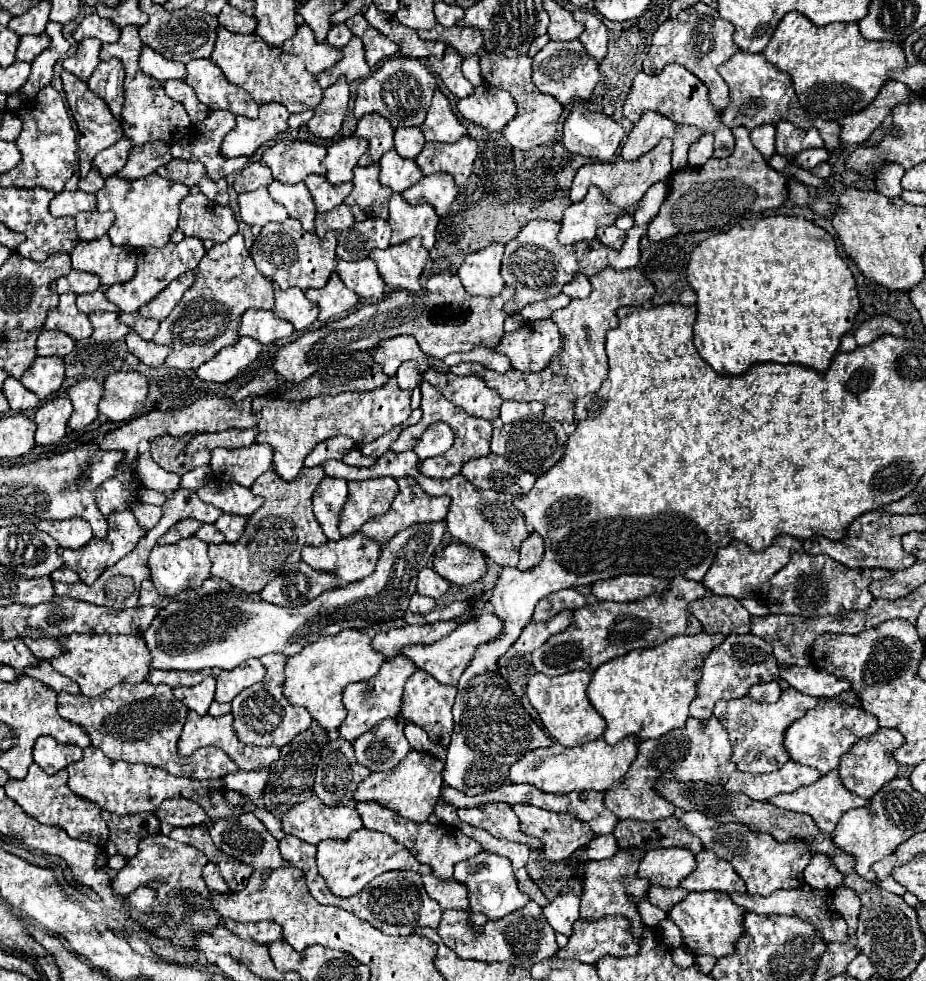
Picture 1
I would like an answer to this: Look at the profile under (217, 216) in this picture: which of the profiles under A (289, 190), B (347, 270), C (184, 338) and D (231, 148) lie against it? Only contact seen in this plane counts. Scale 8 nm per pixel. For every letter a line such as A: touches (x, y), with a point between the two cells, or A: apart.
A: apart
B: apart
C: touches (227, 240)
D: apart

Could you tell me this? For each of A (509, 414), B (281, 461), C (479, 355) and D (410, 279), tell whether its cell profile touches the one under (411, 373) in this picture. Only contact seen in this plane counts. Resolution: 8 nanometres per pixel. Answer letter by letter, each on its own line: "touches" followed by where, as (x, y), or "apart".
A: apart
B: touches (399, 386)
C: apart
D: apart

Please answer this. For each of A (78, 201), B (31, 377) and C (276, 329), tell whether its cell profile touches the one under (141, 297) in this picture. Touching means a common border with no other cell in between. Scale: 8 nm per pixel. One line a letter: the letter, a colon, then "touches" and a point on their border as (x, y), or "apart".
A: apart
B: apart
C: apart

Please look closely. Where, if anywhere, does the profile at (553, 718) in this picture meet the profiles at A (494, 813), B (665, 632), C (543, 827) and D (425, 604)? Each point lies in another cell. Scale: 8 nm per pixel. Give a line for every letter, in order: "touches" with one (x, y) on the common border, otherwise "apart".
A: apart
B: touches (563, 673)
C: apart
D: apart

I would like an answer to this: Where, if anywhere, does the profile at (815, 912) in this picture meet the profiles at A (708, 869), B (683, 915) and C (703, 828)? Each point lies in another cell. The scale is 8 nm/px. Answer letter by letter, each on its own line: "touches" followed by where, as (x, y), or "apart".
A: touches (738, 892)
B: touches (737, 904)
C: touches (774, 891)

